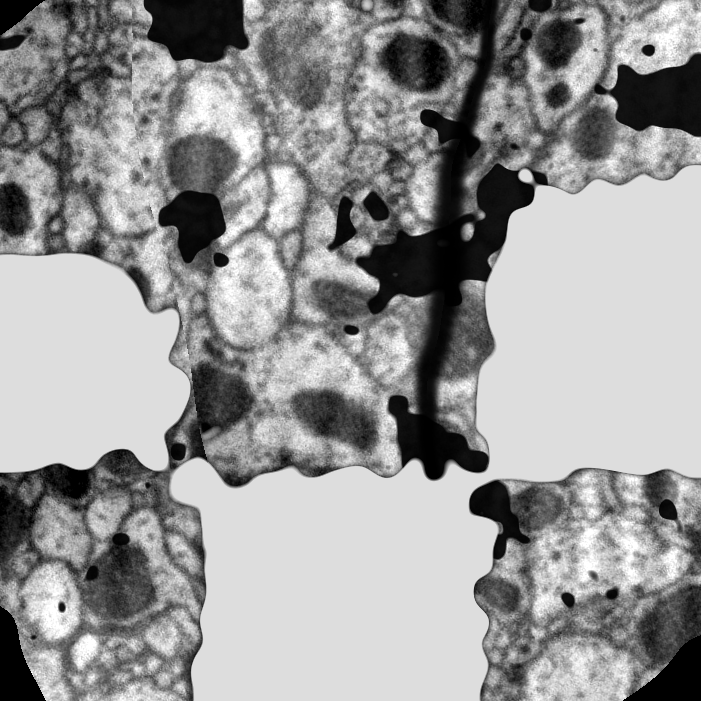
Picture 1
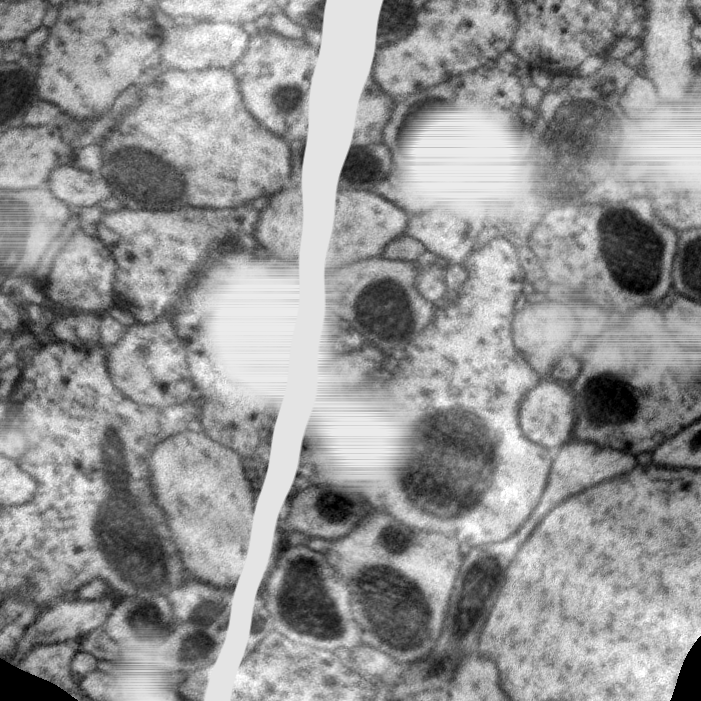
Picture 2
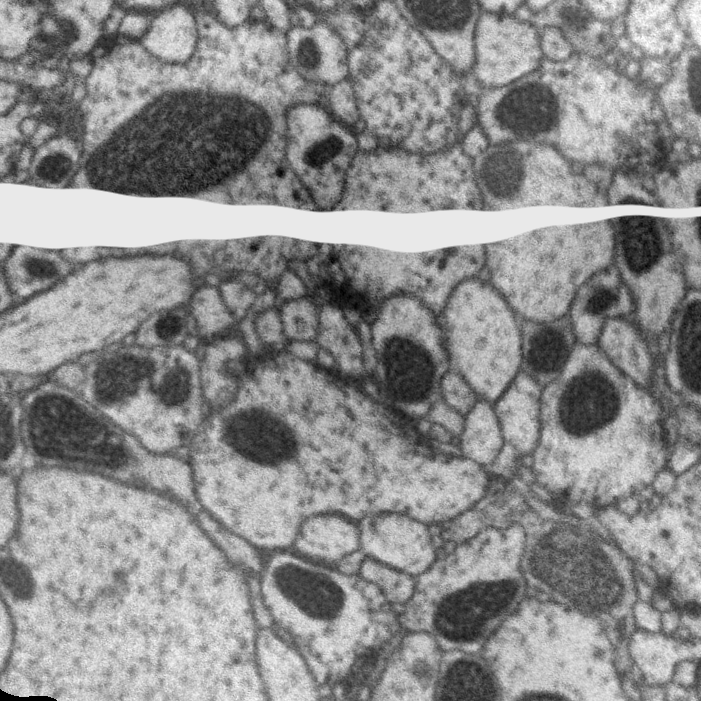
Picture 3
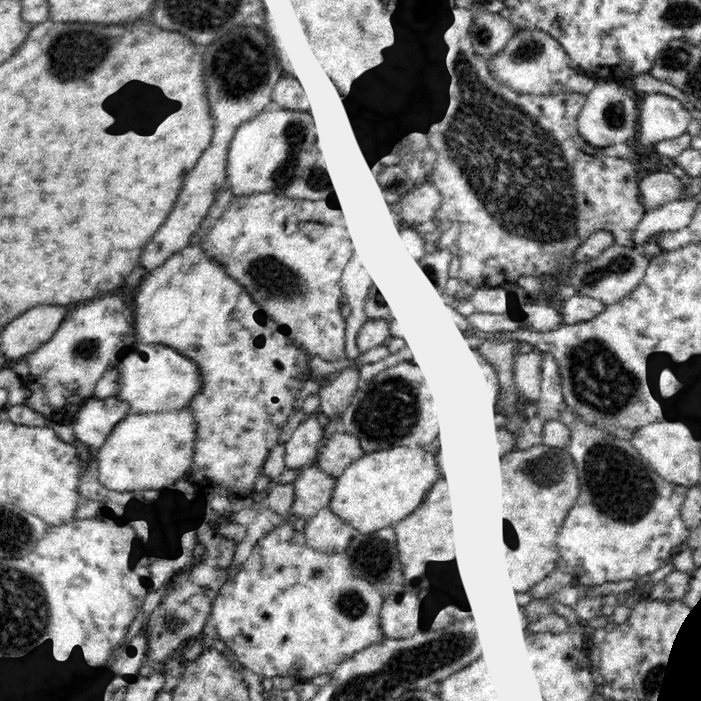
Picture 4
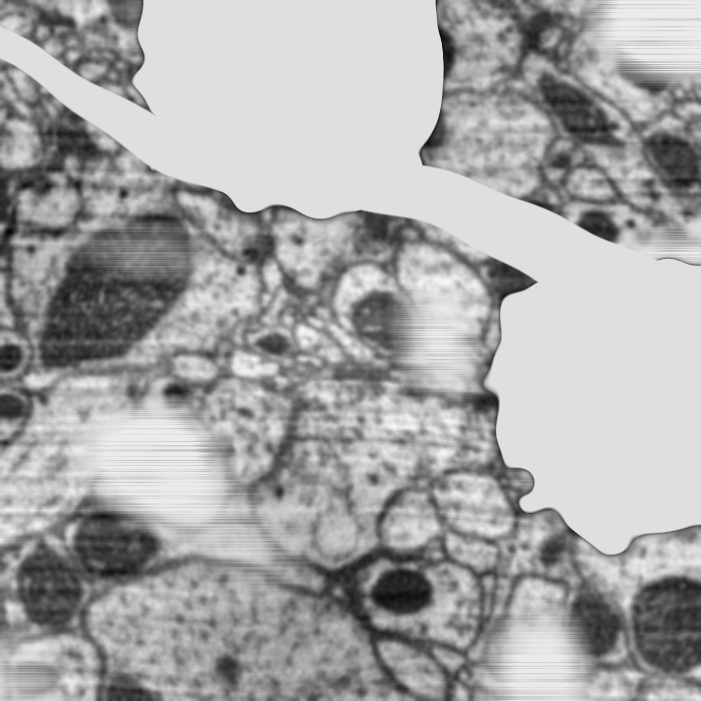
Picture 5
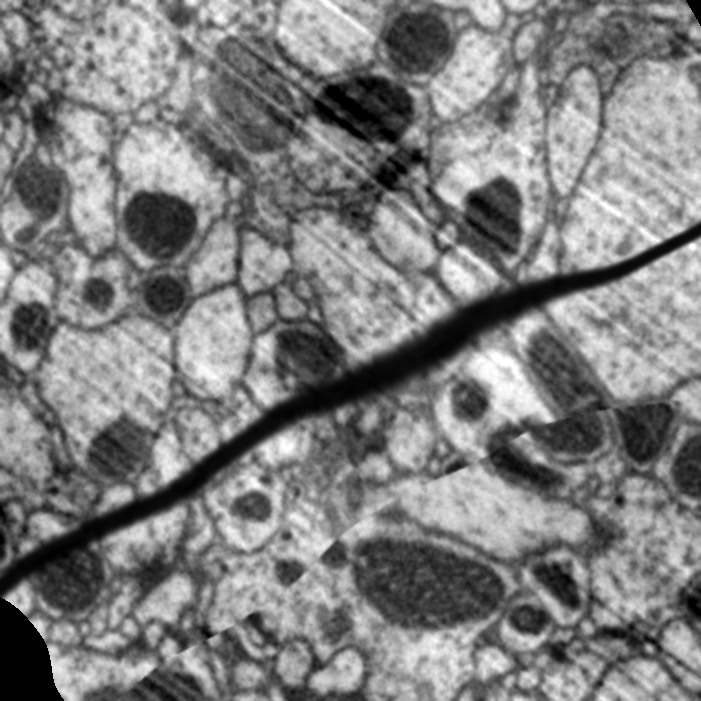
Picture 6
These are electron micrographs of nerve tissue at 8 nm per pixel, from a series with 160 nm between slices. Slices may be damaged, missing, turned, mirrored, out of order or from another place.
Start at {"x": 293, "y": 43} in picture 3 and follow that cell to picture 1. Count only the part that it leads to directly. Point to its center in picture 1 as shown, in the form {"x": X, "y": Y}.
{"x": 162, "y": 635}

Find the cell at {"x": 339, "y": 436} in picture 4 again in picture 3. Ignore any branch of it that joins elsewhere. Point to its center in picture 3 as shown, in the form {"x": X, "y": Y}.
{"x": 458, "y": 394}

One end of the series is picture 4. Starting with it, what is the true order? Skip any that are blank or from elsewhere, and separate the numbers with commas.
4, 5, 3, 6, 2, 1

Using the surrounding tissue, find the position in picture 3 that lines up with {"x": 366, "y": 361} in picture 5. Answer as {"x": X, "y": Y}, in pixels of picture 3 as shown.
{"x": 374, "y": 378}

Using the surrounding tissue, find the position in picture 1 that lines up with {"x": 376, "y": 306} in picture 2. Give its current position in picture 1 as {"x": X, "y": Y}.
{"x": 332, "y": 301}

